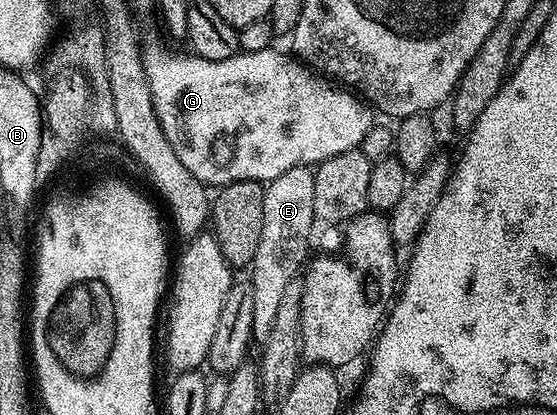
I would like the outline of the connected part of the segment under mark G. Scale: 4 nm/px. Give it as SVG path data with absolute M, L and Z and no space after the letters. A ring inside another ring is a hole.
M147 43L143 47L142 62L156 106L156 118L160 118L168 142L172 142L172 150L176 150L176 158L180 158L202 184L221 186L241 180L269 182L298 165L317 166L336 154L359 147L376 124L375 113L353 91L331 82L293 55L277 52L276 48L239 51L232 58L209 60L193 54L177 56L162 44Z

